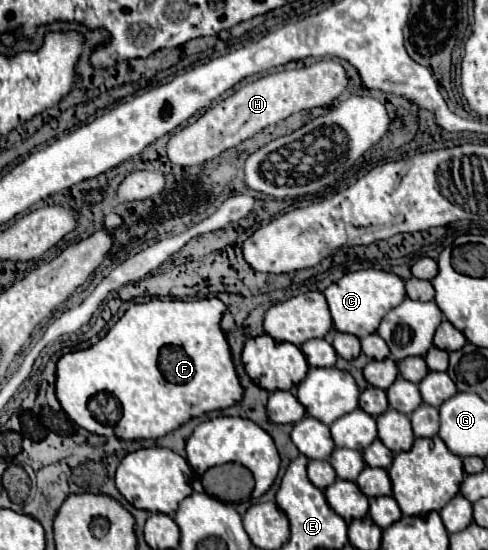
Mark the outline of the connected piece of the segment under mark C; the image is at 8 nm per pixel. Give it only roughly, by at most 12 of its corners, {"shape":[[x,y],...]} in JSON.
{"shape":[[365,269],[323,295],[335,329],[363,339],[405,299],[403,279]]}

